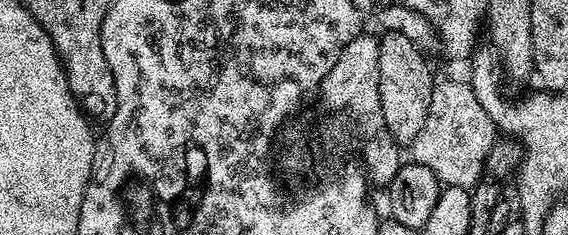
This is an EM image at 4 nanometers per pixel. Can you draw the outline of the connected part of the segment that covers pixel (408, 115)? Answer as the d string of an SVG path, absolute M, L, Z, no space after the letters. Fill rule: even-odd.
M384 31L382 35L379 40L381 113L384 115L389 134L396 143L400 146L407 146L417 138L417 134L421 134L421 126L425 126L425 118L429 114L433 79L431 80L431 72L427 69L426 62L423 61L422 56L424 55L413 42L409 42L409 38L405 38L405 34Z

